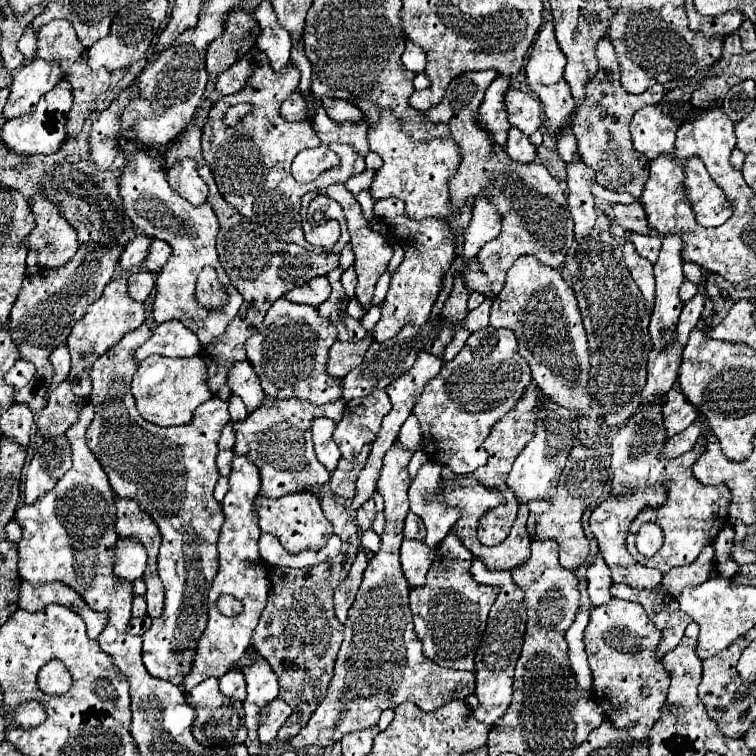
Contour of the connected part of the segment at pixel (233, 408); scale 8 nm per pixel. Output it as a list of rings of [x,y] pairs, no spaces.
[[[232,396],[228,404],[230,404],[230,418],[232,418],[232,422],[242,422],[242,420],[248,416],[248,412],[246,412],[246,406],[244,406],[242,398],[238,398],[238,396]]]

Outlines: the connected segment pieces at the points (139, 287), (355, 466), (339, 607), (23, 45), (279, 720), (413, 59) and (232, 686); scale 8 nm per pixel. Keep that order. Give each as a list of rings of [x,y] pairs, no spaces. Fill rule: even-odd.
[[[138,270],[138,272],[132,272],[130,278],[128,278],[128,294],[138,300],[138,302],[144,302],[152,288],[154,288],[154,282],[156,282],[156,276],[158,272],[146,272],[146,270]]]
[[[370,446],[362,448],[358,456],[354,458],[340,458],[336,470],[332,472],[332,478],[328,482],[330,490],[336,494],[336,496],[342,496],[342,498],[354,498],[354,484],[356,484],[356,478],[360,474],[360,470],[364,468],[366,464],[366,458],[370,454]]]
[[[364,550],[358,552],[356,560],[352,562],[352,568],[348,572],[348,576],[338,584],[338,588],[334,590],[334,612],[336,612],[336,618],[344,624],[346,620],[346,614],[348,614],[348,608],[352,606],[354,598],[356,598],[356,592],[360,588],[360,582],[362,582],[362,574],[368,566],[368,554]]]
[[[32,24],[24,30],[22,38],[18,40],[18,50],[24,54],[26,60],[34,60],[36,58],[36,32],[34,32]]]
[[[276,698],[268,702],[260,712],[260,726],[258,726],[260,742],[270,742],[272,738],[276,738],[278,728],[286,722],[288,716],[290,716],[290,708],[284,700]]]
[[[406,42],[406,50],[404,50],[404,54],[402,54],[402,62],[404,62],[404,66],[406,66],[410,72],[418,74],[418,72],[424,72],[426,56],[424,56],[424,52],[422,52],[420,46],[416,46],[414,42]]]
[[[230,670],[220,678],[220,690],[226,696],[232,696],[236,700],[246,698],[246,684],[244,684],[244,674],[240,670]]]

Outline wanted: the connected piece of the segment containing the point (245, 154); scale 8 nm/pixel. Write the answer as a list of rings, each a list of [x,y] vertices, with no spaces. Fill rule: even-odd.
[[[256,48],[252,54],[252,74],[246,86],[236,94],[222,96],[212,106],[206,126],[202,128],[202,154],[212,168],[224,200],[242,216],[266,226],[270,232],[274,232],[274,152],[304,150],[322,144],[310,122],[286,122],[280,116],[280,104],[298,90],[298,82],[300,70],[294,62],[288,62],[282,72],[276,72],[266,54]],[[242,102],[252,106],[250,114],[246,114],[236,126],[226,126],[226,110]]]

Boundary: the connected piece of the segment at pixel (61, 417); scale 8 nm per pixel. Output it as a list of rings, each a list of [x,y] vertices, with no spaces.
[[[68,380],[60,382],[58,388],[50,392],[46,408],[38,414],[38,430],[44,438],[54,438],[64,434],[74,422],[78,422],[78,414],[86,406],[84,398],[72,394]]]

